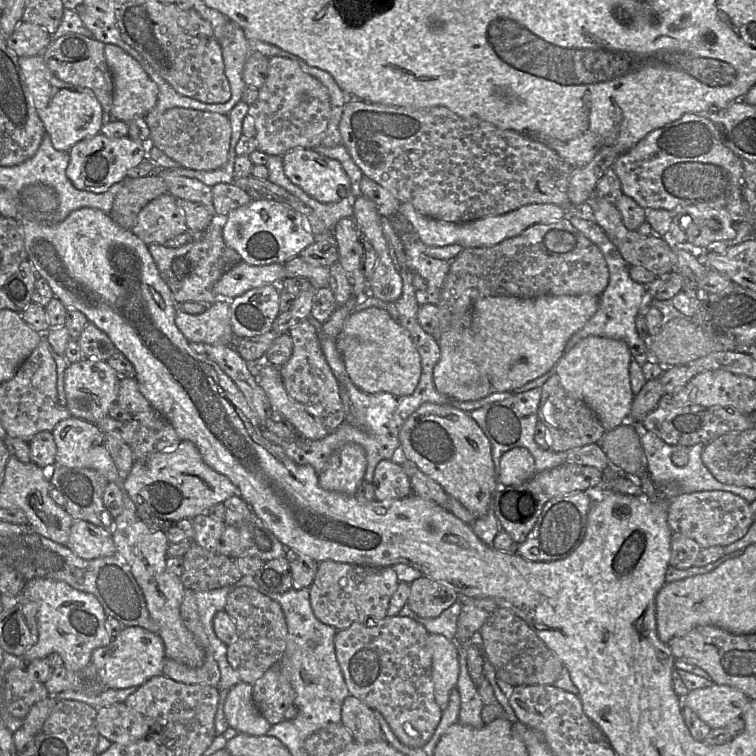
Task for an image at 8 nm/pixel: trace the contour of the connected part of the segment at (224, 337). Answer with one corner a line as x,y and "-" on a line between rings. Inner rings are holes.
225,299
210,304
201,314
189,314
178,309
175,324
190,343
231,345
234,338
230,304

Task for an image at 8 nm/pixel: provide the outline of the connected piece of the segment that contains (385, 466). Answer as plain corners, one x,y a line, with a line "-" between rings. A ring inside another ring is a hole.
381,460
371,483
379,501
403,499
412,494
410,479
402,467
392,460

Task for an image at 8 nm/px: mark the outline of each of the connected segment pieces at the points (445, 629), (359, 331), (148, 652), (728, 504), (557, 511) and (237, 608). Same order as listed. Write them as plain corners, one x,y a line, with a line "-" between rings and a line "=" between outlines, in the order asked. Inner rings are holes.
458,600
448,609
444,610
440,616
436,618
422,618
415,614
408,604
405,604
398,616
409,617
415,620
422,624
430,634
441,634
447,639
453,640
457,631
457,622
462,606
462,603
=
377,307
353,312
346,319
343,337
343,361
352,383
369,394
380,392
408,396
416,389
421,376
421,359
409,332
=
138,626
124,627
107,646
95,649
91,655
91,663
95,665
109,689
142,685
153,676
162,674
165,659
165,648
161,637
=
723,490
684,493
669,499
668,525
672,532
696,541
704,549
727,546
742,538
754,522
749,503
742,497
=
590,487
586,492
576,492
566,496
551,498
543,507
533,529
524,542
518,544
517,554
534,562
549,562
568,557
583,540
587,516
591,504
596,499
598,487
=
240,586
229,593
225,605
236,625
237,639
227,646
227,660
242,682
254,685
268,669
279,663
287,645
287,624
280,604
256,589

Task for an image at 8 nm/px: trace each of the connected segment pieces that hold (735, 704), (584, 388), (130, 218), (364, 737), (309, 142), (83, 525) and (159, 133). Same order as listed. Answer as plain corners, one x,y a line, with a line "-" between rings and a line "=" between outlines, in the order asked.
713,683
709,687
689,691
682,704
693,710
711,729
725,728
730,722
741,718
750,699
741,691
727,685
=
588,336
564,352
555,366
563,389
583,401
597,415
601,425
610,431
629,421
634,395
630,384
632,355
623,340
=
158,175
122,180
123,187
115,197
110,212
112,220
124,229
132,230
139,212
153,199
168,193
165,181
=
352,695
347,696
342,704
341,723
351,732
356,742
385,739
373,710
=
285,57
269,58
268,75
247,115
254,120
257,150
267,155
283,156
294,148
322,145
331,115
328,89
315,77
304,72
296,61
=
84,520
72,522
66,546
85,560
117,555
112,534
=
174,107
163,113
150,129
149,145
157,147
180,166
192,170
211,171
223,167
228,160
231,124
228,116
215,112

